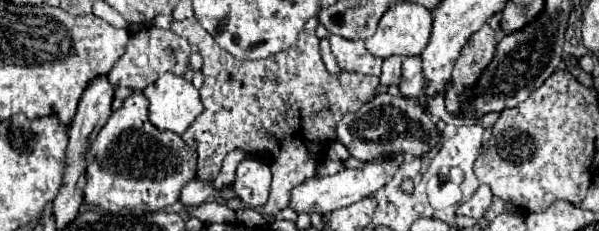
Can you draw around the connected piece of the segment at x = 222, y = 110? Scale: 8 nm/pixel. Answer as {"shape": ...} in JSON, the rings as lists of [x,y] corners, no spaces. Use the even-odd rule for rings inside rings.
{"shape":[[[190,17],[184,21],[172,19],[172,25],[170,25],[170,31],[182,35],[190,43],[192,51],[198,51],[204,59],[204,65],[202,65],[204,85],[200,87],[200,95],[206,109],[196,117],[196,121],[186,129],[186,133],[182,133],[182,139],[192,149],[198,151],[198,179],[214,181],[218,175],[218,169],[222,167],[224,157],[234,149],[242,149],[248,155],[256,155],[256,153],[268,155],[272,165],[272,187],[270,187],[270,199],[264,205],[266,215],[276,215],[278,211],[286,209],[290,201],[290,189],[300,185],[304,179],[316,175],[316,167],[324,159],[324,149],[328,147],[328,143],[334,141],[334,125],[346,113],[354,113],[366,101],[374,99],[376,87],[380,83],[378,77],[350,73],[350,71],[328,75],[320,57],[320,47],[318,47],[320,39],[314,35],[316,27],[318,27],[318,19],[312,17],[310,21],[306,21],[302,33],[298,35],[298,43],[292,45],[290,49],[262,61],[240,61],[232,57],[230,53],[222,51],[216,45],[214,37],[198,23],[196,17]]]}

